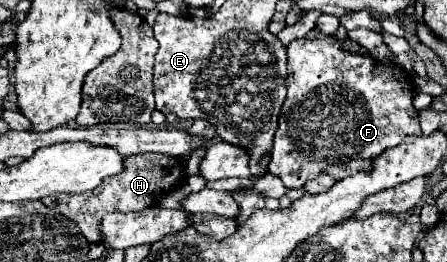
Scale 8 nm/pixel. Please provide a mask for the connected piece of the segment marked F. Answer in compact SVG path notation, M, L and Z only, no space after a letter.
M338 29L334 37L310 31L302 41L292 41L288 45L288 97L282 105L282 117L278 121L272 159L268 171L282 179L286 189L300 189L306 181L318 177L328 165L340 165L352 159L374 159L382 151L396 147L406 135L420 135L418 113L412 105L414 89L408 79L408 73L402 71L396 63L382 65L370 55L358 57L344 51L340 45L346 39L346 29Z

